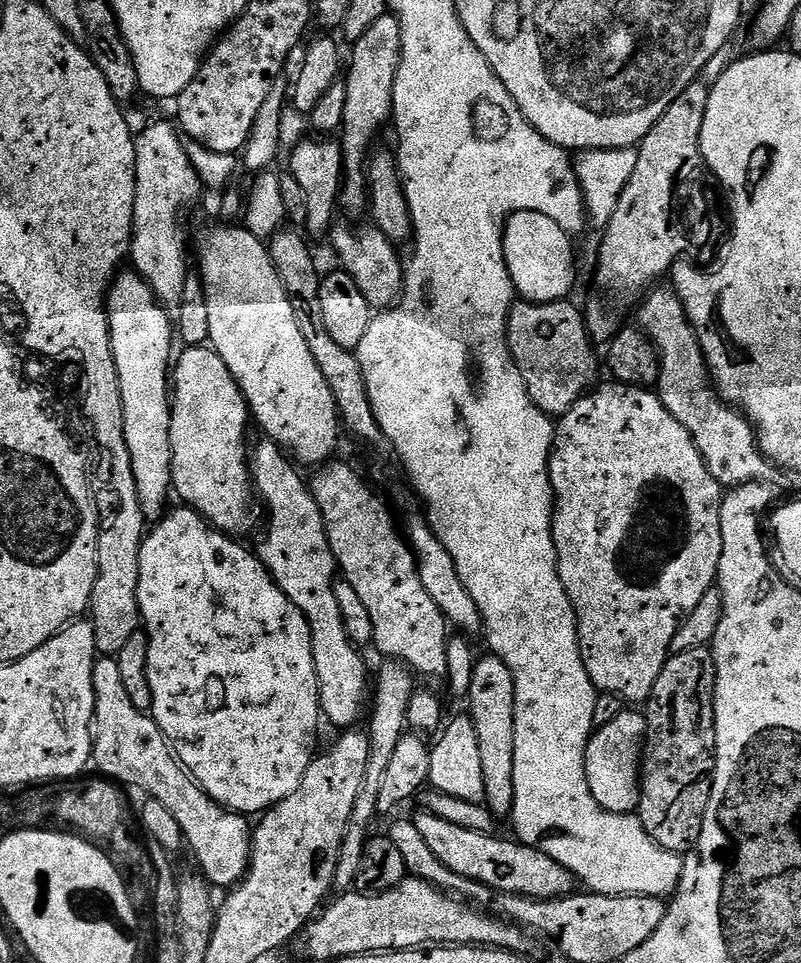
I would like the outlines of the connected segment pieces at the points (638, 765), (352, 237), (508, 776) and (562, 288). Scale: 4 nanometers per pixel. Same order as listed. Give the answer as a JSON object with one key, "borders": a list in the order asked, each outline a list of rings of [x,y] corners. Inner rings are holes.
{"borders":[[[[626,710],[602,728],[596,728],[588,739],[586,778],[594,802],[602,810],[622,814],[635,813],[640,806],[640,782],[644,759],[644,739],[648,737],[648,718],[643,711]]],[[[375,226],[367,227],[360,228],[357,232],[352,228],[337,227],[331,233],[332,244],[340,255],[339,267],[349,272],[354,282],[358,282],[358,290],[362,290],[366,302],[374,310],[387,310],[399,301],[403,293],[406,264],[402,256],[400,260],[396,253],[399,252],[397,245],[390,243],[386,234],[382,234]]],[[[484,654],[474,666],[474,682],[466,697],[467,715],[474,722],[478,734],[478,751],[482,757],[482,782],[486,782],[484,803],[497,818],[507,817],[514,802],[514,674],[506,662],[494,655]]],[[[520,211],[508,217],[504,231],[504,261],[507,262],[508,273],[511,274],[513,289],[520,293],[529,303],[548,304],[567,299],[576,280],[576,262],[574,248],[567,229],[558,226],[548,215],[534,211]]]]}

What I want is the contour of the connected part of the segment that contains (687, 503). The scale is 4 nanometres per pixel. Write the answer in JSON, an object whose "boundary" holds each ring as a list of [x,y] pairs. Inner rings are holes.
{"boundary":[[[601,383],[581,396],[569,412],[559,417],[555,425],[556,438],[552,441],[552,456],[548,459],[548,473],[552,479],[554,493],[552,533],[558,558],[558,574],[576,611],[580,653],[586,666],[586,674],[590,674],[590,682],[596,687],[597,693],[609,692],[619,696],[629,705],[640,706],[652,697],[654,682],[658,682],[658,674],[662,674],[662,666],[672,652],[674,634],[678,634],[685,618],[700,605],[705,594],[717,583],[716,575],[722,558],[722,485],[710,474],[686,426],[682,426],[682,422],[678,422],[678,418],[674,418],[674,414],[666,410],[655,391],[635,384],[611,383]]]}

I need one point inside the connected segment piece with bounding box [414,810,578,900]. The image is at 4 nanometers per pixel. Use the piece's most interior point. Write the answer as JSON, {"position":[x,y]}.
{"position":[508,867]}

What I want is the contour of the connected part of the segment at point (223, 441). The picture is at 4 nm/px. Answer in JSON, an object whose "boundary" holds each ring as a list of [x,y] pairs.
{"boundary":[[[211,346],[199,348],[185,347],[184,353],[177,355],[174,360],[174,383],[170,388],[170,403],[172,405],[172,421],[170,422],[170,450],[172,451],[172,487],[175,495],[181,496],[187,507],[193,508],[197,514],[203,516],[213,528],[225,534],[240,534],[252,524],[252,496],[254,500],[254,481],[250,475],[250,440],[248,444],[248,424],[250,425],[250,409],[234,374],[222,362],[216,349]]]}

